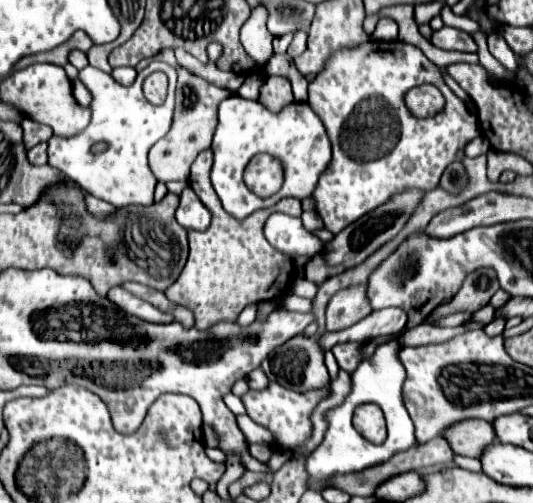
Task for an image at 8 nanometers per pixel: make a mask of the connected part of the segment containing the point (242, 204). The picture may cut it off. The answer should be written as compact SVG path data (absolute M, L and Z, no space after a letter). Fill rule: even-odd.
M230 96L220 104L218 116L220 116L220 122L212 142L212 152L214 152L212 186L222 206L234 218L246 218L258 208L270 208L286 196L294 196L298 200L312 196L312 190L316 188L316 180L320 178L320 172L330 162L330 140L326 136L326 128L322 120L312 112L308 104L292 102L280 114L272 114L260 102L252 102L240 96ZM260 152L268 152L280 158L286 168L284 186L270 198L256 196L254 192L246 188L242 180L246 164L250 162L254 154L260 154Z

